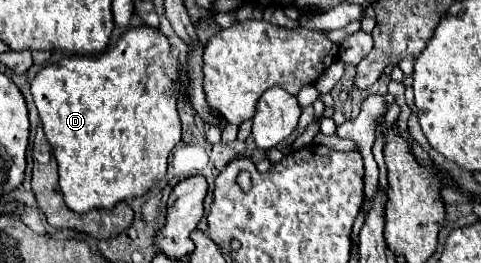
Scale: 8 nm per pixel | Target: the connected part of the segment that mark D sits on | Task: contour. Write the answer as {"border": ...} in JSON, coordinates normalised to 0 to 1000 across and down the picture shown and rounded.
{"border":[[[289,95],[268,103],[227,194],[131,217],[73,285],[64,354],[123,627],[123,719],[143,795],[160,810],[231,795],[243,764],[301,741],[343,673],[351,574],[376,529],[368,346],[360,346],[364,270],[368,217],[356,202],[351,141],[322,103]]]}

